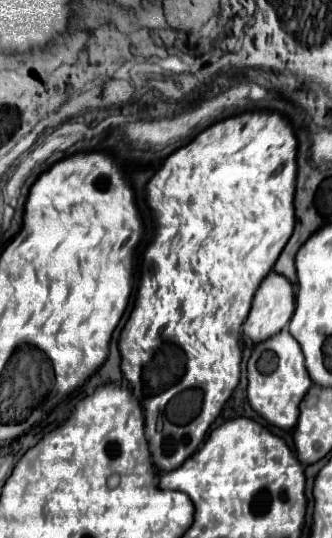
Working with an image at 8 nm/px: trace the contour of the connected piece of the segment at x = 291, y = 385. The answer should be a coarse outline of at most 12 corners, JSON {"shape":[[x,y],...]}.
{"shape":[[283,329],[253,347],[249,405],[293,429],[311,387],[303,353]]}

